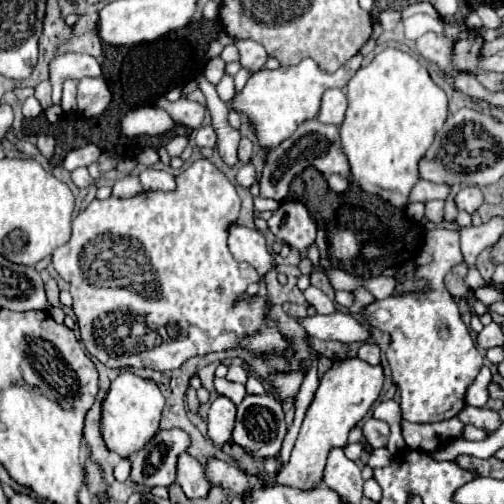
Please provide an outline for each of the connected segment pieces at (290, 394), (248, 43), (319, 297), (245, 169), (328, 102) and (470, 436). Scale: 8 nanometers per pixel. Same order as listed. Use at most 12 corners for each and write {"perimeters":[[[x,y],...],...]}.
{"perimeters":[[[305,372],[275,374],[271,386],[279,396],[295,398]],[[235,40],[243,68],[257,72],[267,52],[253,40]],[[315,286],[305,292],[307,302],[319,314],[331,314],[333,302]],[[243,164],[237,172],[237,182],[251,188],[255,182],[255,166]],[[325,90],[319,120],[339,126],[347,110],[345,90]],[[471,424],[463,431],[464,440],[485,440],[489,434]]]}

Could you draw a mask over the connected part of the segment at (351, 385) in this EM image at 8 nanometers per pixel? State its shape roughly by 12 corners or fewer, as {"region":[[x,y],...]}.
{"region":[[337,360],[291,460],[267,486],[317,488],[383,386],[383,368]]}

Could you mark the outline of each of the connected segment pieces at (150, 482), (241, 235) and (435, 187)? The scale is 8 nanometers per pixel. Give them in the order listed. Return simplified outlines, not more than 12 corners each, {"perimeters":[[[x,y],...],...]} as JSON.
{"perimeters":[[[181,428],[159,430],[131,456],[131,480],[171,486],[191,446]],[[237,222],[229,228],[235,260],[259,276],[275,268],[275,258],[259,230]],[[419,180],[409,196],[417,200],[445,200],[451,192],[449,184],[433,184]]]}

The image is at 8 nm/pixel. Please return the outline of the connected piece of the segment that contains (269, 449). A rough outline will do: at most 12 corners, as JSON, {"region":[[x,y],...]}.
{"region":[[273,396],[237,406],[233,442],[257,458],[277,456],[287,434]]}

